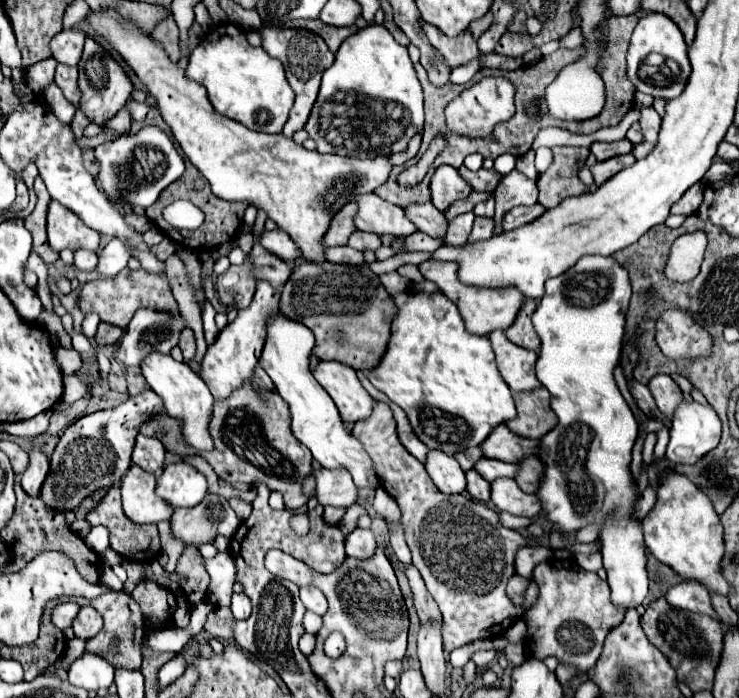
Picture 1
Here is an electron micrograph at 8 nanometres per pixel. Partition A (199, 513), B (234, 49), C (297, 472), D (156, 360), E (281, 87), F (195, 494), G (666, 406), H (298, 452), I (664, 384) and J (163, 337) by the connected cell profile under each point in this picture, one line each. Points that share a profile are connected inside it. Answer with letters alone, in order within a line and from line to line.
A
B E
C H
D
F
G I
J

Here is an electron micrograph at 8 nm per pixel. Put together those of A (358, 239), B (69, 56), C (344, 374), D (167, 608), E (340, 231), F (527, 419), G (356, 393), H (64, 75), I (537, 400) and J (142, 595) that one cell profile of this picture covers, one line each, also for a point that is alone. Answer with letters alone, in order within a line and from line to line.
A
B
C G
D J
E
F I
H

